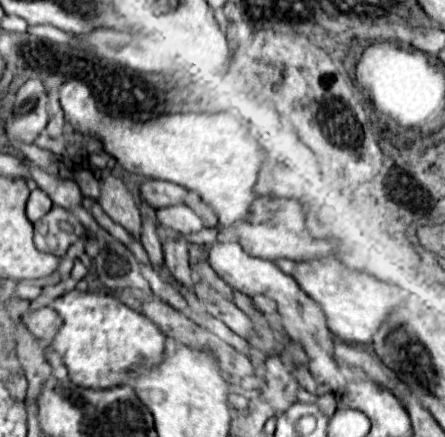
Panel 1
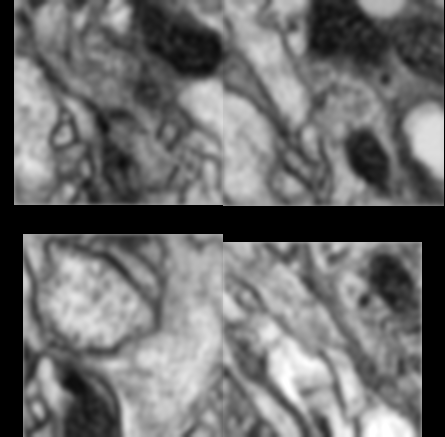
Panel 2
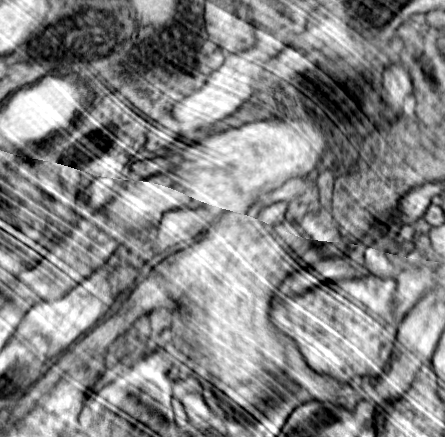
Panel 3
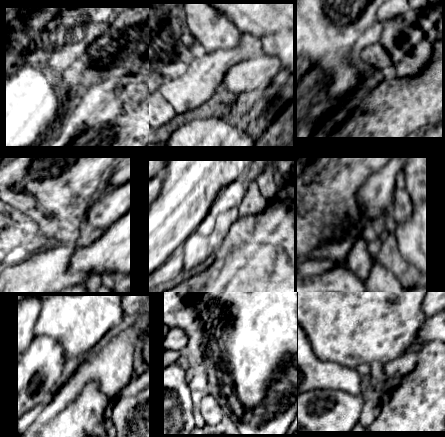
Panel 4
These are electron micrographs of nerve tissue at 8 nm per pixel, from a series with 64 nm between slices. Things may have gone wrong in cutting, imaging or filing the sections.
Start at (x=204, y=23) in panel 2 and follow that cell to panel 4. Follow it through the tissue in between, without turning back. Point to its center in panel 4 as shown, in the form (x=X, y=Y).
(x=246, y=76)

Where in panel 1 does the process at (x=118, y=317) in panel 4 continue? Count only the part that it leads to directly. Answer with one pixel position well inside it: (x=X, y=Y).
(x=355, y=306)

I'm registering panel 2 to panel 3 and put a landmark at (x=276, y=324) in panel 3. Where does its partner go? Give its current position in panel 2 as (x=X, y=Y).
(x=149, y=319)

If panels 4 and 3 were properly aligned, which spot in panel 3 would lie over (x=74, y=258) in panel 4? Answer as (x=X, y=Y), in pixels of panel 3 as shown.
(x=81, y=252)

